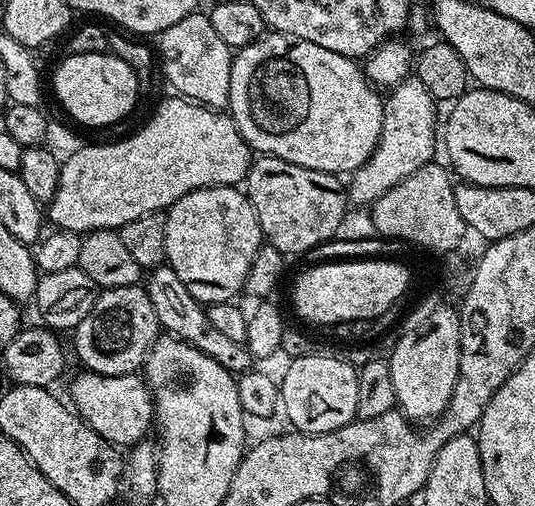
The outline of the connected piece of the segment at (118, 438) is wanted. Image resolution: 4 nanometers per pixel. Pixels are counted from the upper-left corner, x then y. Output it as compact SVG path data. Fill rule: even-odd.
M83 369L70 382L70 398L73 409L91 426L101 438L111 442L115 448L129 448L151 433L154 419L154 397L150 395L150 387L146 385L145 377L137 373L121 374L120 376L104 376L88 369Z

